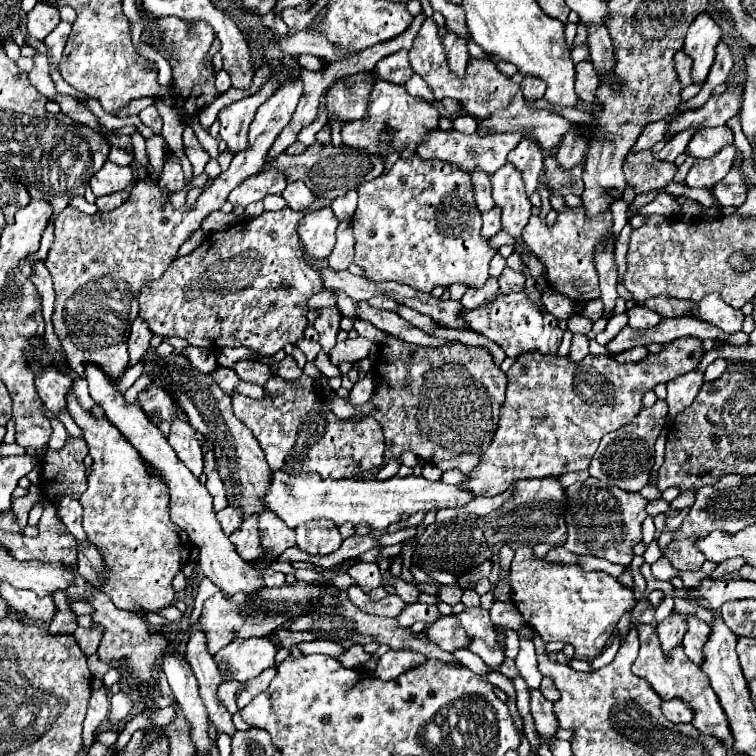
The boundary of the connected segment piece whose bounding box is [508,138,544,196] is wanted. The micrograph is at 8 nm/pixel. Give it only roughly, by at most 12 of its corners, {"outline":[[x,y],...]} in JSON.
{"outline":[[524,138],[510,154],[526,182],[528,196],[538,188],[542,148]]}

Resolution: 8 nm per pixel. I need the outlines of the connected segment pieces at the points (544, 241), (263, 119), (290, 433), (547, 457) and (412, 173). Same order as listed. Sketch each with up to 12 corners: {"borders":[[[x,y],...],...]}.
{"borders":[[[564,206],[554,226],[530,216],[522,240],[556,292],[600,298],[592,250],[608,210]],[[302,80],[256,112],[194,206],[158,182],[92,216],[64,208],[46,258],[68,366],[128,368],[144,282],[264,166]],[[314,380],[234,392],[270,470],[362,476],[384,466],[382,426],[340,420]],[[682,336],[644,360],[518,356],[498,430],[460,488],[586,470],[642,394],[692,372]],[[398,158],[358,186],[354,264],[480,288],[496,254],[470,174]]]}

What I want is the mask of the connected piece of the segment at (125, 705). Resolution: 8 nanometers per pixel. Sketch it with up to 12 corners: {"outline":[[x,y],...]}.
{"outline":[[122,691],[110,700],[110,721],[121,721],[133,701]]}

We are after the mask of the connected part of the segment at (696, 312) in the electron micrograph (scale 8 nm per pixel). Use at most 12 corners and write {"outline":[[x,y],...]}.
{"outline":[[718,292],[704,296],[686,316],[704,320],[724,334],[742,330],[744,314]]}

